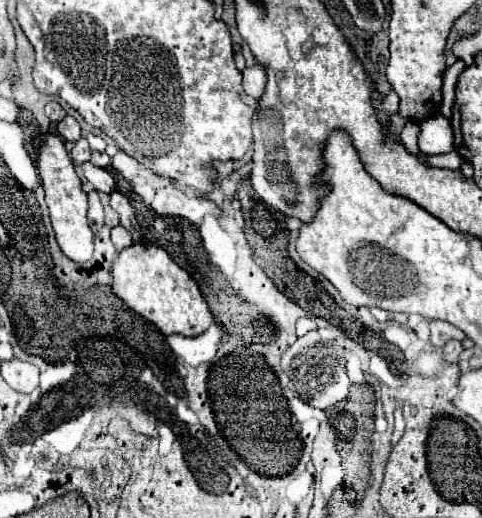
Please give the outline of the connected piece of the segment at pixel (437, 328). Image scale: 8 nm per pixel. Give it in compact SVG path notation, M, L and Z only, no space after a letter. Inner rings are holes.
M434 321L434 323L430 323L430 331L432 331L430 341L432 341L434 347L444 347L450 339L463 341L466 338L460 329L456 329L454 325L444 323L444 321Z

